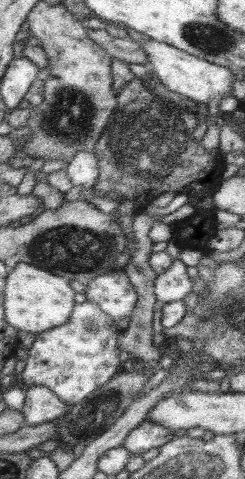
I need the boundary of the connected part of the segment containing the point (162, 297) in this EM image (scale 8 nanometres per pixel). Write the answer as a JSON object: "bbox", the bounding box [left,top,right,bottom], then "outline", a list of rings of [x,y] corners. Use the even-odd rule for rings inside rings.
{"bbox":[154,258,193,305],"outline":[[[176,258],[164,273],[157,274],[154,293],[159,305],[181,301],[191,295],[193,281],[186,272],[186,267],[180,259]]]}

